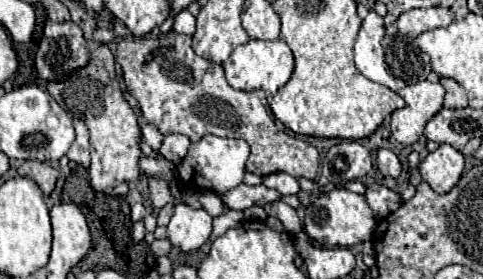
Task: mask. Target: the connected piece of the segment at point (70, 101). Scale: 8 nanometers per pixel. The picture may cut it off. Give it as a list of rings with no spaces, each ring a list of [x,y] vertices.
[[[108,49],[108,57],[96,57],[96,59],[98,59],[98,63],[92,63],[84,69],[78,69],[68,81],[48,83],[46,89],[58,101],[58,105],[62,109],[66,109],[74,117],[82,117],[86,121],[86,125],[90,129],[90,145],[92,145],[90,181],[96,191],[106,191],[106,189],[112,189],[120,183],[136,183],[140,179],[138,161],[142,157],[142,151],[140,151],[142,131],[140,131],[138,115],[134,113],[134,109],[128,105],[128,101],[122,97],[122,91],[118,89],[118,81],[116,81],[116,73],[114,73],[114,57],[110,55],[110,49]]]

